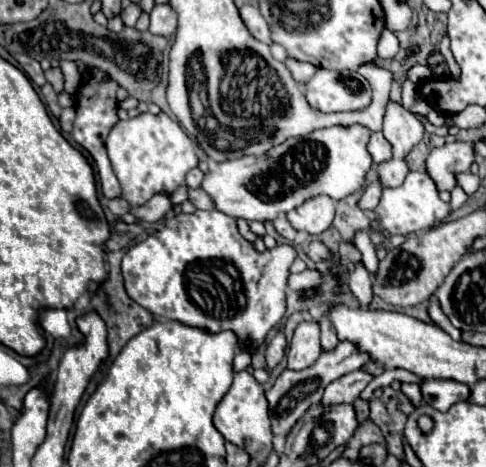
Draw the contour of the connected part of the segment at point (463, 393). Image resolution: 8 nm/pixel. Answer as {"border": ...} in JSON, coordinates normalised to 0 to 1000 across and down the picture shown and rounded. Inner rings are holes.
{"border":[[[872,812],[864,820],[864,837],[872,859],[901,880],[922,880],[934,863],[959,859],[967,846],[963,824],[930,812]]]}

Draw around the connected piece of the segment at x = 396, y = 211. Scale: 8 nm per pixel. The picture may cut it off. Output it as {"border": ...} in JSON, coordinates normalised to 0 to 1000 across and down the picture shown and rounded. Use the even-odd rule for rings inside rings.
{"border":[[[872,366],[840,370],[831,392],[811,405],[790,405],[782,439],[774,443],[774,456],[782,460],[778,486],[794,495],[798,503],[840,503],[848,495],[881,490],[893,478],[909,473],[926,456],[926,439],[914,435],[897,409],[893,388]]]}

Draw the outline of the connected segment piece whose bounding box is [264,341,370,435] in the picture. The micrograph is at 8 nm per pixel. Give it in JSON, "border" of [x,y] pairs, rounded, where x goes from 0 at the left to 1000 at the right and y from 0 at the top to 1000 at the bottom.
{"border":[[[704,730],[687,752],[663,752],[654,773],[634,790],[621,790],[621,794],[584,790],[572,803],[572,812],[564,816],[564,824],[556,833],[547,833],[547,842],[543,842],[551,850],[551,889],[560,893],[560,927],[588,931],[605,914],[605,906],[630,884],[630,876],[658,863],[671,824],[679,824],[687,812],[695,812],[712,799],[741,790],[753,773],[761,773],[761,764],[753,756],[741,756],[724,734]]]}

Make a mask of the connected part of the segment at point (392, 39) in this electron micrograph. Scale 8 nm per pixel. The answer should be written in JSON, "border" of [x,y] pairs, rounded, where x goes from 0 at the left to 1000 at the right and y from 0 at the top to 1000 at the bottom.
{"border":[[[790,62],[778,88],[778,122],[811,122],[819,113],[819,84],[807,66]]]}

